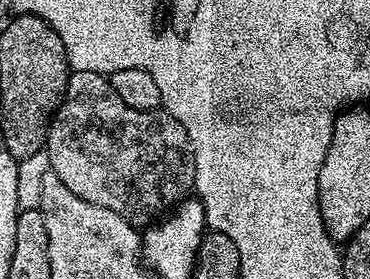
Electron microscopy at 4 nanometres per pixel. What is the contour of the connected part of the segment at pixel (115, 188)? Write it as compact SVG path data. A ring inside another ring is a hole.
M70 71L65 97L49 123L44 150L49 155L51 171L71 194L79 194L79 198L95 206L115 210L119 218L134 226L152 225L194 191L195 154L184 126L164 110L140 112L127 106L115 94L109 76L99 72Z

